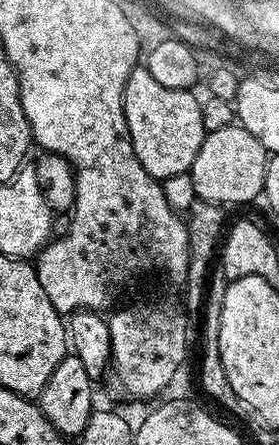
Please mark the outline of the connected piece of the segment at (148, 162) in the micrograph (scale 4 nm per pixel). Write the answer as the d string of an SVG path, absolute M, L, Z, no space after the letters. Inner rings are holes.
M143 65L136 67L131 77L127 77L123 93L127 129L131 133L135 157L139 157L139 165L143 165L151 177L168 181L192 168L199 145L203 145L207 134L203 129L201 99L193 94L192 90L166 89L159 85Z

